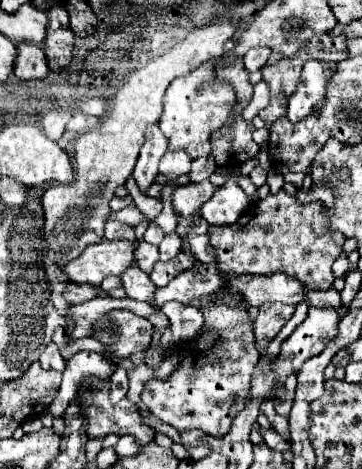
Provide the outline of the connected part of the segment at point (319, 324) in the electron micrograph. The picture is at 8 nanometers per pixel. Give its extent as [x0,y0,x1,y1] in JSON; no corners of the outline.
[282,308,340,368]

